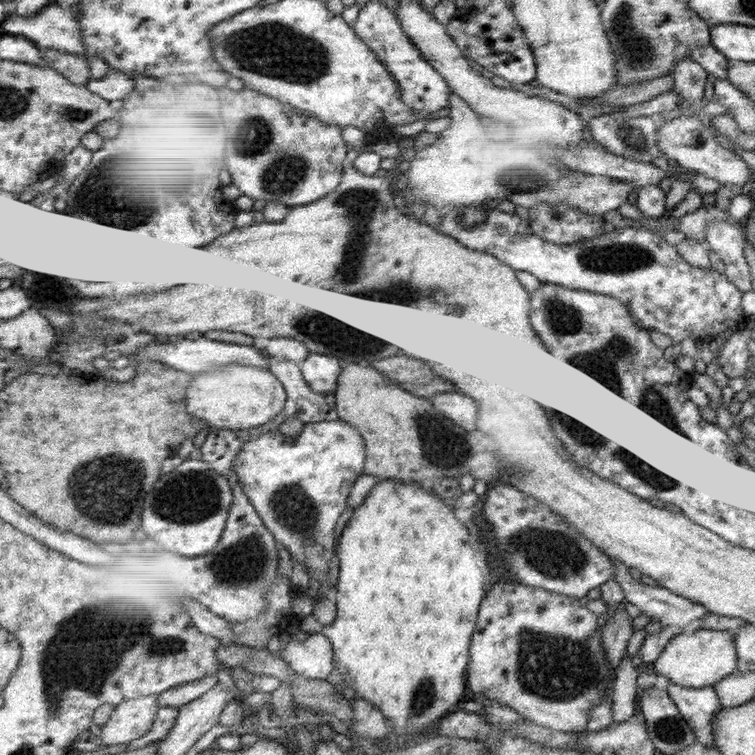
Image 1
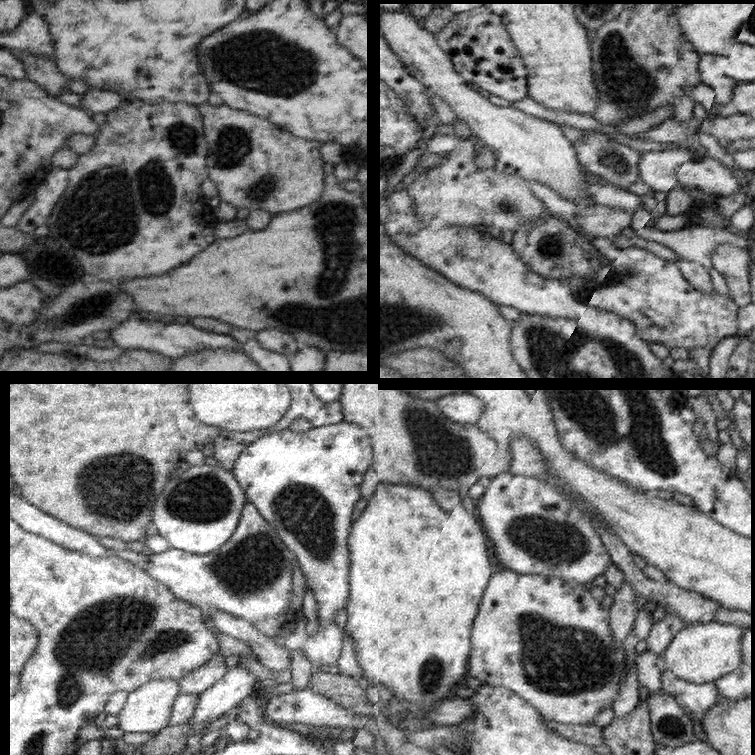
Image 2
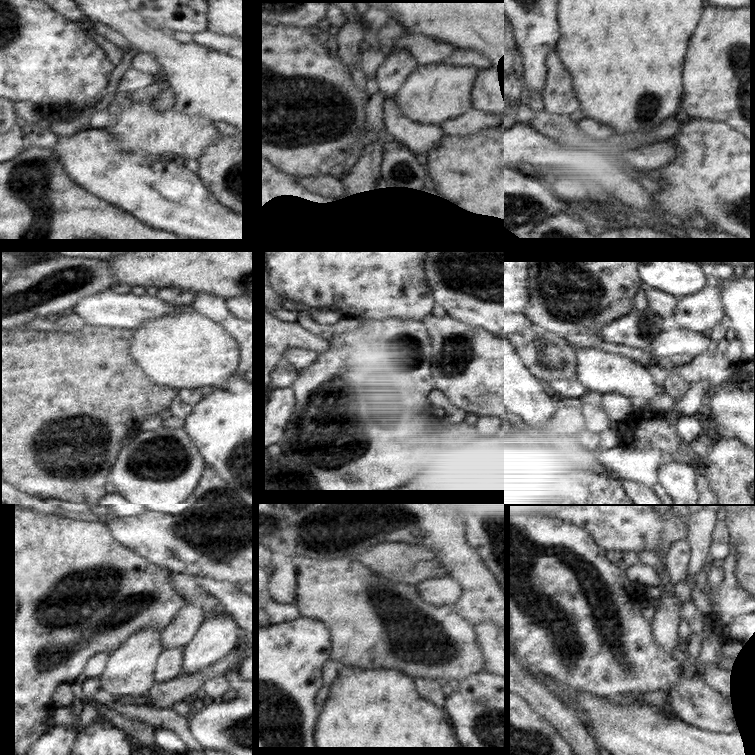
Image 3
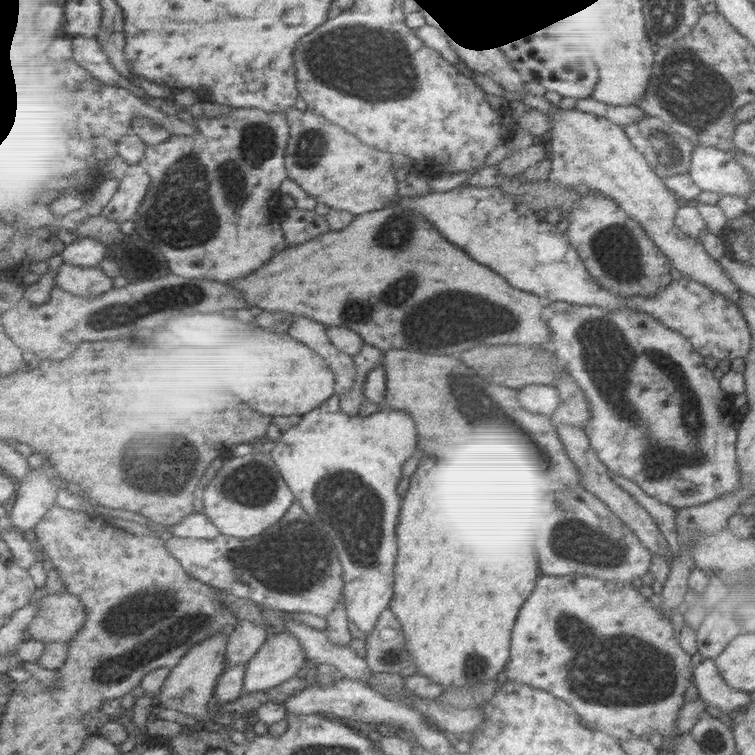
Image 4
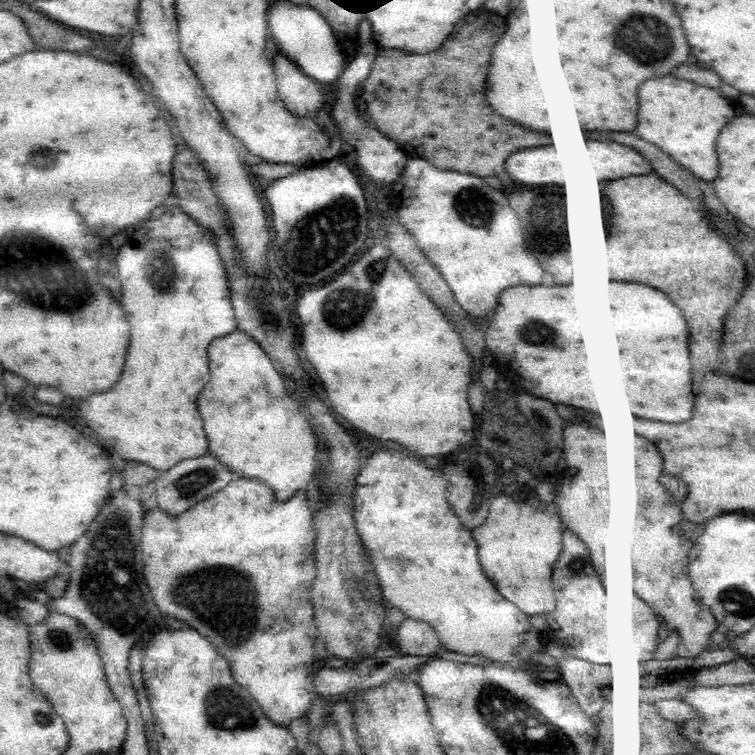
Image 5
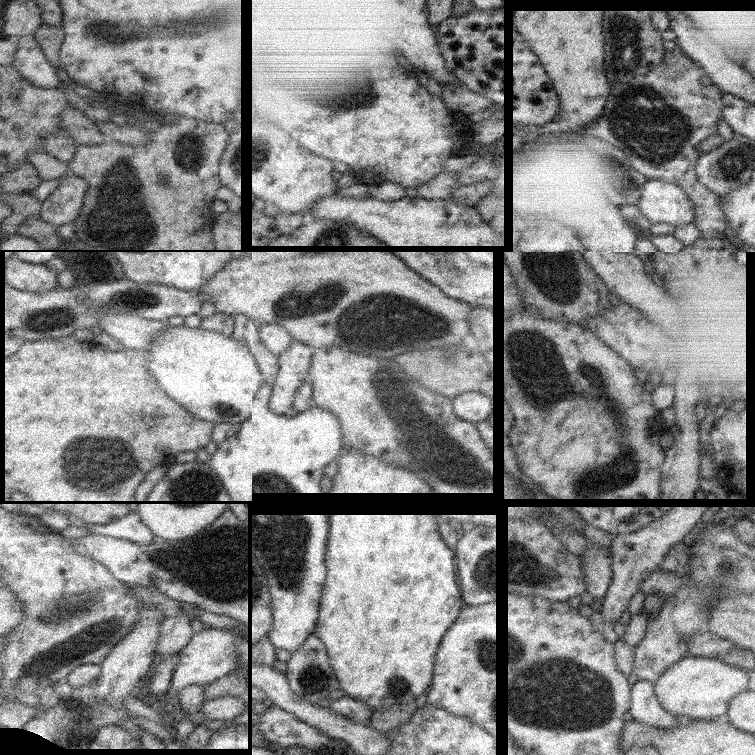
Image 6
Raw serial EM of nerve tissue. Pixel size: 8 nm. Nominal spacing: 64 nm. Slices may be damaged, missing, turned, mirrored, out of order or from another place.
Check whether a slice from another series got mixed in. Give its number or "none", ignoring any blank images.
5

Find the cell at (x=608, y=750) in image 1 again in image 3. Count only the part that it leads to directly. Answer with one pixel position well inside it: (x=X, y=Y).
(x=360, y=185)

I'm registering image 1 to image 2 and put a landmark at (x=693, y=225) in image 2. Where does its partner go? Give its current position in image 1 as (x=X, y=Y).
(x=694, y=209)

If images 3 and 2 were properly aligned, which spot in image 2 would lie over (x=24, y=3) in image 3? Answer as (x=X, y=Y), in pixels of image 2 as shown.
(x=330, y=49)

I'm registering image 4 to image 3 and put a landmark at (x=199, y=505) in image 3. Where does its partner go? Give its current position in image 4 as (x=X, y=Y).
(x=270, y=533)

